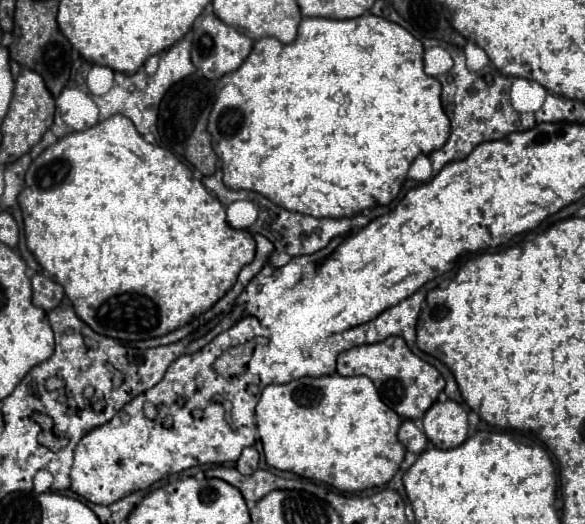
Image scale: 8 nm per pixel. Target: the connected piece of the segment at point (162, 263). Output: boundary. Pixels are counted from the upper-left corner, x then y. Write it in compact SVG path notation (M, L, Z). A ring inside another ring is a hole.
M115 114L93 128L81 130L81 132L71 132L63 138L59 138L55 144L47 146L29 166L25 174L25 188L19 194L19 206L23 210L23 226L25 226L25 238L27 238L27 248L39 262L39 266L47 272L51 280L57 280L63 288L67 298L71 300L77 316L97 334L115 338L115 340L147 340L147 338L157 338L165 336L197 316L201 316L205 310L209 310L219 298L227 294L227 290L235 284L241 268L249 264L255 256L255 240L247 230L235 230L227 224L225 220L225 208L223 204L211 196L201 180L193 178L193 172L179 160L175 158L169 150L149 144L141 138L141 134L135 130L133 122L127 116Z

